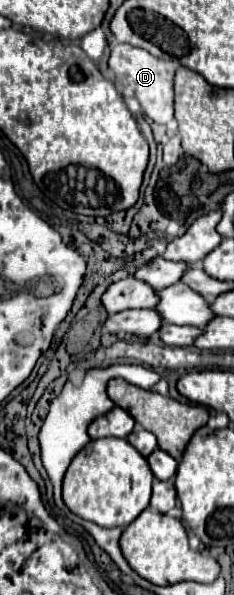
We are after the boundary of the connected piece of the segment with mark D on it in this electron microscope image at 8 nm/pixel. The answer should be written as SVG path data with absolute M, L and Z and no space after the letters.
M118 43L112 47L112 55L108 59L108 67L116 75L116 83L122 85L124 97L134 97L142 111L154 121L154 123L168 123L174 119L174 73L180 67L178 59L174 57L154 57L148 51L132 45Z

